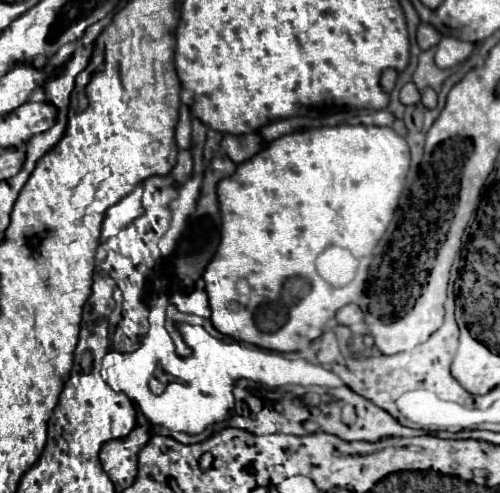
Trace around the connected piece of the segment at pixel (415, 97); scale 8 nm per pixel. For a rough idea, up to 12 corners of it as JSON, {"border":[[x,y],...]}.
{"border":[[413,82],[401,88],[403,104],[417,104],[421,92]]}

